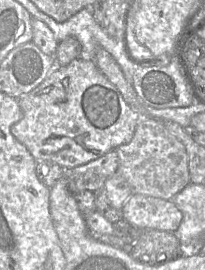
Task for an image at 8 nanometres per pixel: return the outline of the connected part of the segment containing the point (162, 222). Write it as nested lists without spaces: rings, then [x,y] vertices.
[[[133,193],[123,205],[122,218],[140,229],[174,233],[183,215],[172,200]]]

